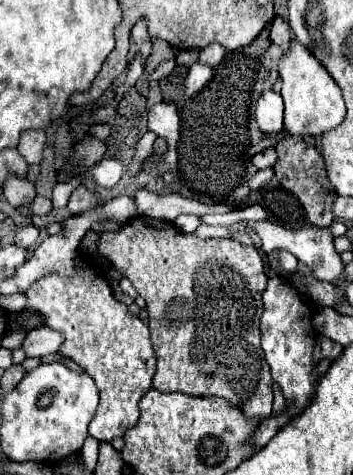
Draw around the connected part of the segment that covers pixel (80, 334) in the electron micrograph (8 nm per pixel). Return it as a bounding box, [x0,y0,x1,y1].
[25,263,155,441]

